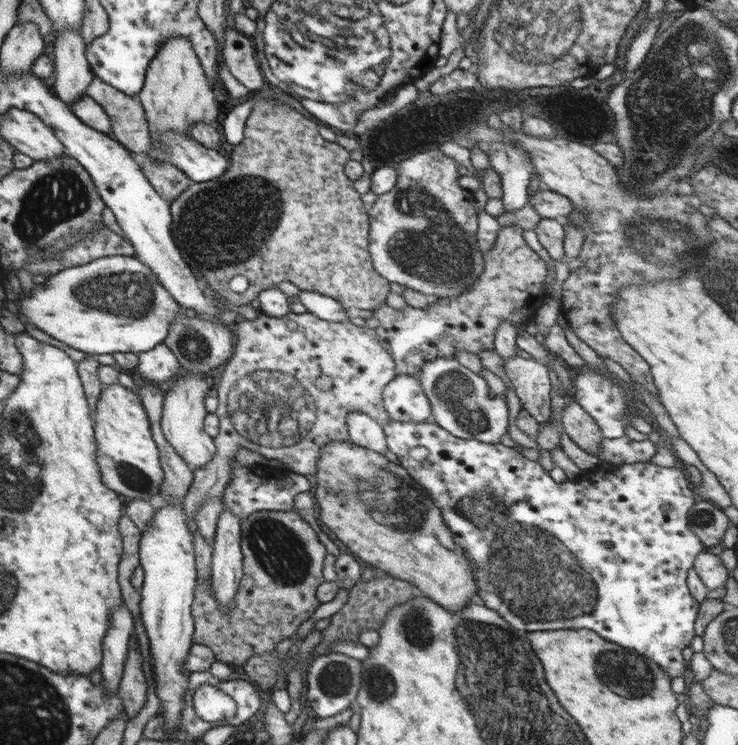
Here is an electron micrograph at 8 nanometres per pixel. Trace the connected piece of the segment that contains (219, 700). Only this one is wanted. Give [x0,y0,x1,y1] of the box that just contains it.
[189,684,236,724]

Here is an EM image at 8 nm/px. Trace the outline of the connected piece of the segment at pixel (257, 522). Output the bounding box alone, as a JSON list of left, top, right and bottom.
[191,510,326,668]

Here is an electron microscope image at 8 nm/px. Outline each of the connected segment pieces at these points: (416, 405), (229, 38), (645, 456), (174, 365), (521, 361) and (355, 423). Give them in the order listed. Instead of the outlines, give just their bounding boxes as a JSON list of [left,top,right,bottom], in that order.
[[383,374,432,422],[221,23,264,92],[598,435,656,465],[137,342,183,388],[504,356,551,430],[346,412,389,455]]

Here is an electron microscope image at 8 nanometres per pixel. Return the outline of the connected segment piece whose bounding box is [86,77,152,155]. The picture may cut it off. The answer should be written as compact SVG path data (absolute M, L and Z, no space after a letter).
M95 77L86 94L92 97L108 114L112 123L112 137L134 155L146 155L152 150L149 123L138 98L116 89Z

